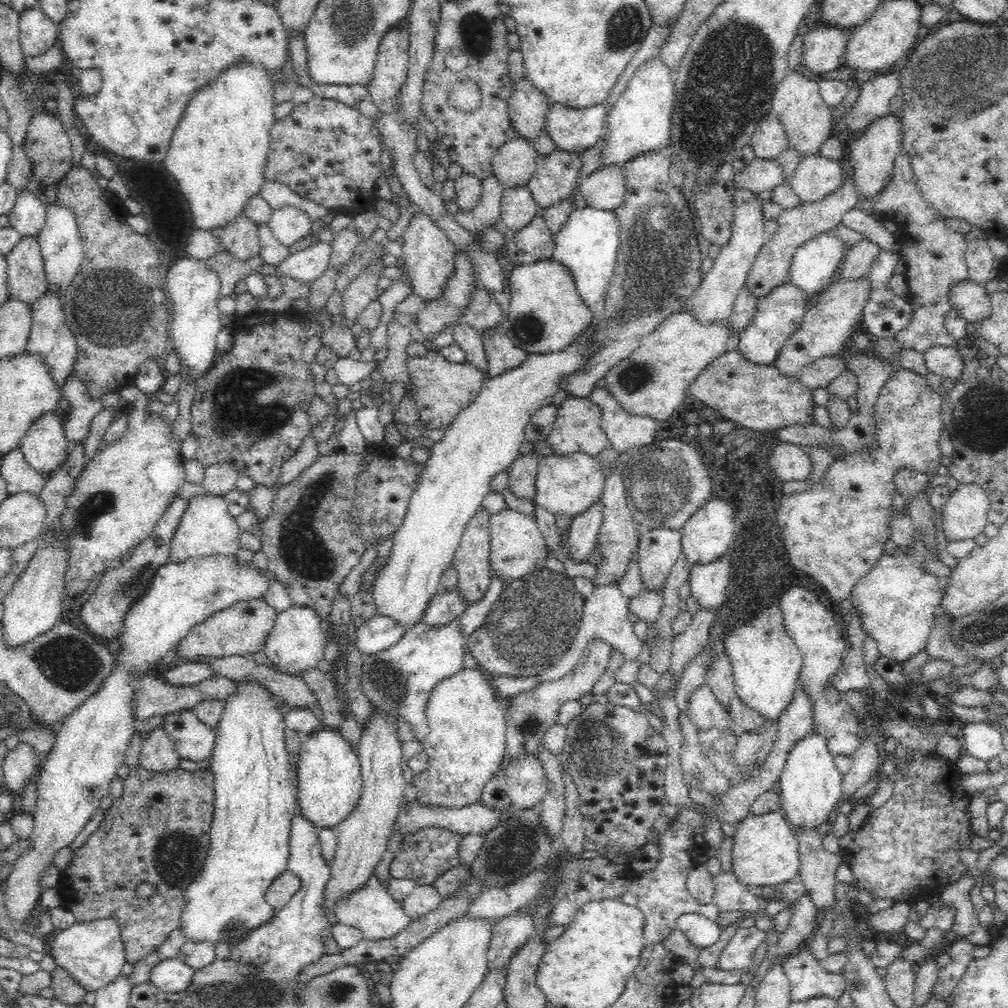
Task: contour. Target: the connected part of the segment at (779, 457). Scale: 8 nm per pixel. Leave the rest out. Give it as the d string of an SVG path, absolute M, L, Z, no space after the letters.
M779 441L768 459L785 482L806 480L812 474L812 460L802 445Z

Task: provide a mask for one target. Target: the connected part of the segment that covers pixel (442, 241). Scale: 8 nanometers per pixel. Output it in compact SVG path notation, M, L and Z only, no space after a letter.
M424 211L412 215L402 236L403 257L413 281L413 294L421 297L425 302L440 298L440 294L444 292L444 284L452 276L452 266L456 256L454 243Z

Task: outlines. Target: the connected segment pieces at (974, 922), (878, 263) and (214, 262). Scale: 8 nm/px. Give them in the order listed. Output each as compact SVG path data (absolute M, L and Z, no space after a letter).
M973 873L960 876L952 884L946 884L936 898L944 901L954 913L954 922L949 930L970 939L974 946L990 945L991 933L978 922L977 912L972 903L972 888L979 878Z
M881 249L870 268L869 280L871 292L861 316L861 326L872 338L888 339L894 337L898 332L906 330L911 326L914 319L914 308L906 299L892 294L888 288L888 279L893 276L893 271L901 260L899 253Z
M222 249L207 260L208 265L218 272L221 281L221 296L235 296L235 288L240 280L247 280L265 265L262 256L252 256L246 260L235 258L230 251Z

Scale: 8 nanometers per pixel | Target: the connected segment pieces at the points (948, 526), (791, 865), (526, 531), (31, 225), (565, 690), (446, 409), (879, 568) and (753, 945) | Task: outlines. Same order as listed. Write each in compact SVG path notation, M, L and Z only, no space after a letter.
M959 483L941 508L942 527L947 540L964 540L982 533L988 524L990 497L976 483Z
M772 810L767 814L749 815L743 822L736 824L733 850L732 870L737 880L749 886L776 887L780 883L798 879L800 870L799 842L792 832L792 827L787 818L779 810Z
M505 507L491 514L489 527L491 534L489 561L492 574L496 573L507 583L545 566L546 554L549 549L542 532L536 525L535 517L520 512L518 509Z
M27 187L20 189L14 206L8 212L10 225L22 237L37 236L45 223L46 207L42 193Z
M599 638L590 640L568 674L558 680L542 681L538 683L536 688L520 692L520 694L511 697L505 708L507 724L505 755L509 759L514 760L526 753L536 752L542 745L548 728L558 723L560 706L568 700L582 699L594 688L594 684L598 682L598 679L606 670L611 650L611 646Z
M430 350L427 356L416 357L408 355L407 362L410 379L414 383L417 405L420 410L420 418L424 426L428 428L445 429L452 424L456 415L474 401L478 396L486 373L468 361L453 363L442 356L436 350Z
M916 528L913 533L914 544L910 550L897 547L892 553L884 551L876 564L854 585L849 596L861 626L876 639L879 652L898 663L924 652L944 589L944 580L928 573L924 567L928 560L936 558L923 540L925 534Z
M754 925L749 928L740 927L722 950L716 966L722 970L741 970L744 973L754 970L754 952L758 950L758 946L764 944L766 938L766 931Z

